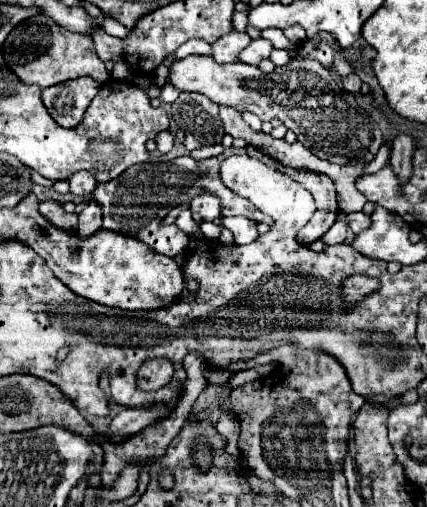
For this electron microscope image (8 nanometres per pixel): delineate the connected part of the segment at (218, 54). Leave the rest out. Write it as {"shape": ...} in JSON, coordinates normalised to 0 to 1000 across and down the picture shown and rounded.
{"shape":[[[543,59],[534,63],[529,71],[511,75],[501,87],[496,87],[496,114],[511,122],[511,126],[534,126],[534,122],[553,122],[557,118],[557,107],[585,87],[585,71],[576,63],[557,63],[557,59]]]}

